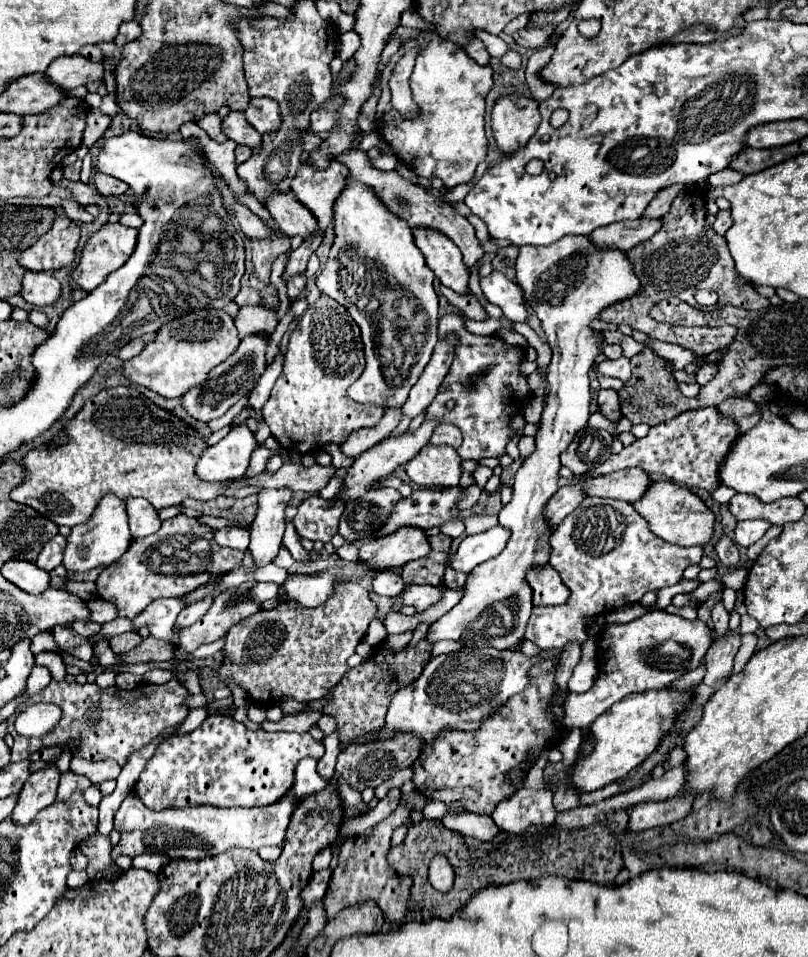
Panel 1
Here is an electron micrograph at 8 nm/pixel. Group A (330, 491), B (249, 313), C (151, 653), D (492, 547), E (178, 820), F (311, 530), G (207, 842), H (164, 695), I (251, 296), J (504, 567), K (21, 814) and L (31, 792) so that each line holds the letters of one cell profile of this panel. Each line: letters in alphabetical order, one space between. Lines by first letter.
A
B
C
D
E G
F
H
I
J
K L

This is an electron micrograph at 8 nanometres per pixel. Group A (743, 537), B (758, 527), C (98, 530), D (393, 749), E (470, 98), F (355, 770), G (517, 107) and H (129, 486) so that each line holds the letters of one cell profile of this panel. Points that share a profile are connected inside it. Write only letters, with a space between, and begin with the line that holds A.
A B
C
D F
E
G
H

